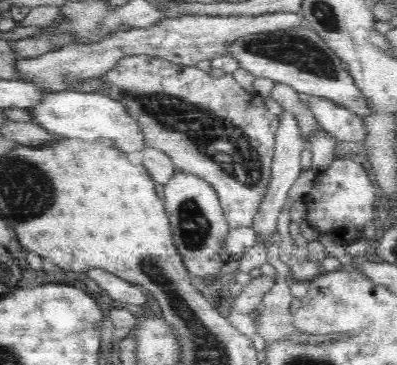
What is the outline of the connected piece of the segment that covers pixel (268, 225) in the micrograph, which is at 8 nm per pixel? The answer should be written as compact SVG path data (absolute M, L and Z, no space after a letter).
M284 110L279 116L279 127L275 135L275 152L271 165L269 189L266 191L265 198L262 199L261 207L251 225L258 239L260 239L258 244L264 244L277 231L276 220L278 219L278 214L282 211L284 203L287 203L287 195L291 190L292 184L298 179L300 172L303 170L301 166L301 153L305 147L306 141L303 139L303 135L301 135L294 114Z

